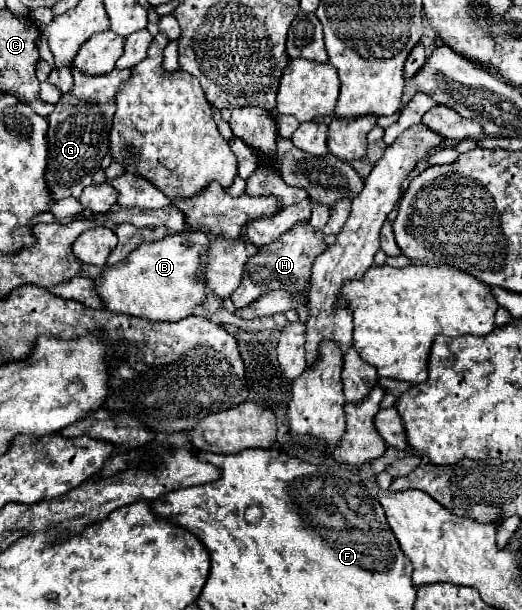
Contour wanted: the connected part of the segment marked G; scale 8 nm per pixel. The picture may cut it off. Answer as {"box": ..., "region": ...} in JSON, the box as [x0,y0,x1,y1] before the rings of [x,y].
{"box":[46,68,132,202],"region":[[[72,68],[74,86],[68,94],[64,94],[56,110],[48,116],[50,128],[48,128],[48,170],[46,180],[52,190],[52,202],[58,202],[62,198],[74,196],[78,198],[86,186],[92,184],[92,176],[100,170],[102,158],[108,154],[108,134],[112,128],[112,118],[116,110],[116,90],[122,82],[126,82],[128,76],[132,76],[132,70],[118,70],[114,68],[106,76],[84,76],[78,70]]]}

